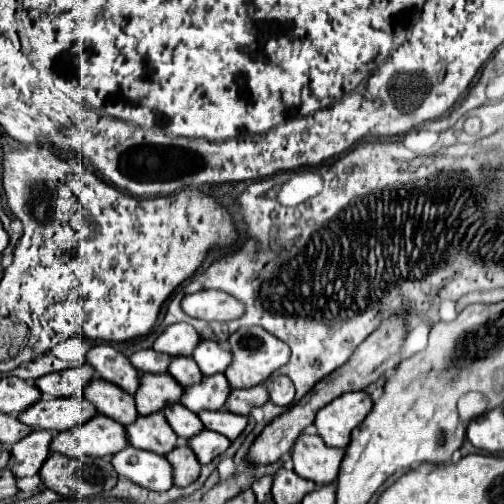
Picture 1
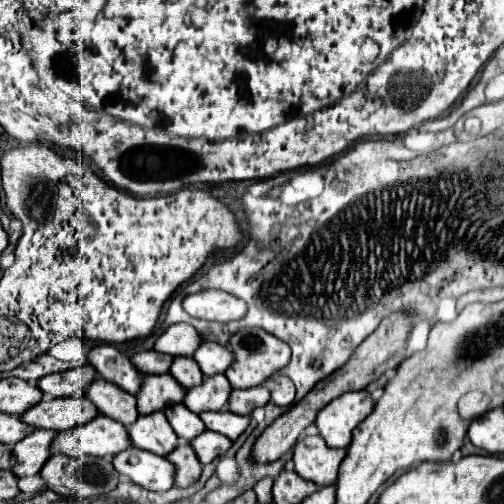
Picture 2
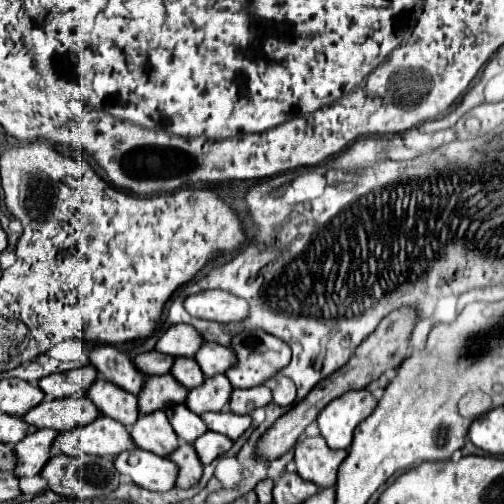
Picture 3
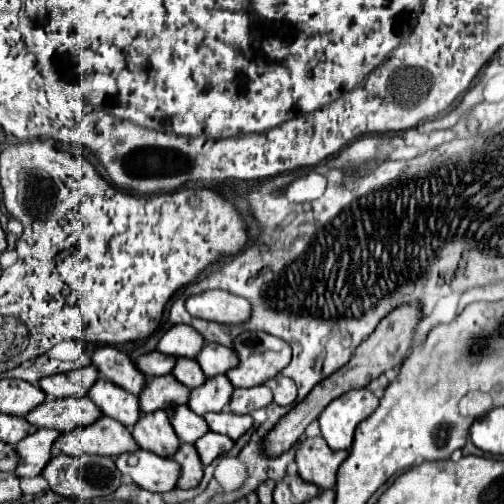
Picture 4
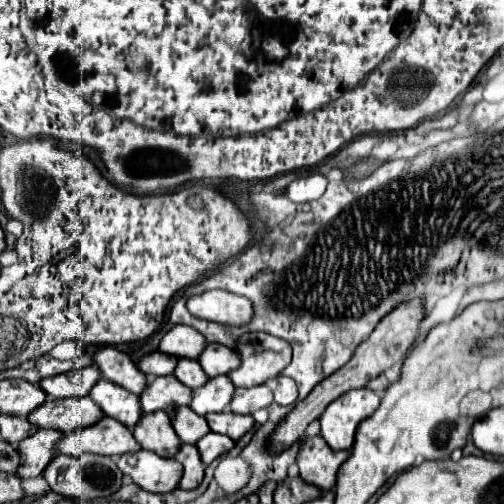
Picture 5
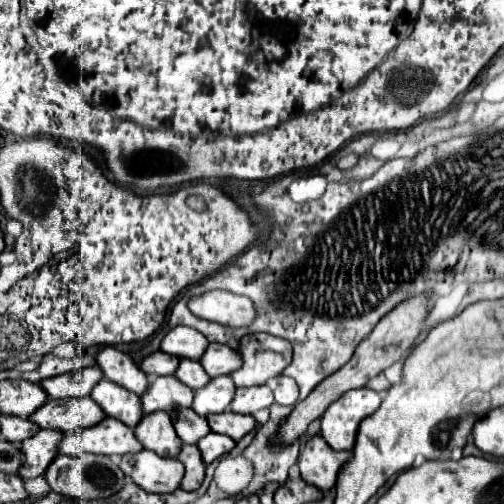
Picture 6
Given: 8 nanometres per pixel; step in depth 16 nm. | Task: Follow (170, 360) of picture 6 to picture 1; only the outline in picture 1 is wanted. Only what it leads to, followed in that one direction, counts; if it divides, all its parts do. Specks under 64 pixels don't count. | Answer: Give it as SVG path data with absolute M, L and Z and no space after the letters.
M142 350L130 356L130 362L140 370L140 372L166 372L168 364L170 364L172 356L168 354L160 354L156 350Z

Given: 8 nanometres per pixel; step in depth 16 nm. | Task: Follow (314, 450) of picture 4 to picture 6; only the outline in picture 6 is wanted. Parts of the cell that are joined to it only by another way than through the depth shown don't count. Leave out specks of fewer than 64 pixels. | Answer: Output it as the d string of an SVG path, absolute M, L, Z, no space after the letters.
M314 436L300 452L298 468L304 482L320 490L330 490L336 486L340 468L350 458L352 458L352 452L336 452L328 446L328 442L322 436Z

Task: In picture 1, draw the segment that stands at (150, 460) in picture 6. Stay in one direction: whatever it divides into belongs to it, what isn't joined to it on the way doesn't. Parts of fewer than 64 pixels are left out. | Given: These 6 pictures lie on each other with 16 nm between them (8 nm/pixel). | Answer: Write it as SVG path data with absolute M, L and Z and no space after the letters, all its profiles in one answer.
M124 448L112 456L112 466L116 472L146 490L170 490L174 484L172 464L166 456L156 456L154 452L144 452L138 448Z

